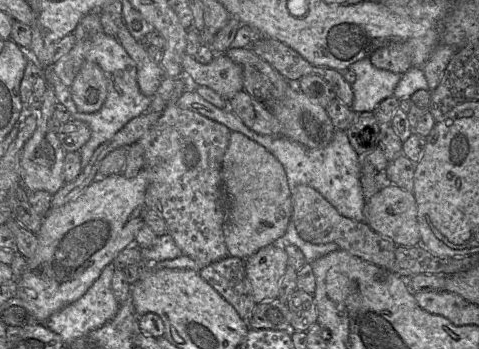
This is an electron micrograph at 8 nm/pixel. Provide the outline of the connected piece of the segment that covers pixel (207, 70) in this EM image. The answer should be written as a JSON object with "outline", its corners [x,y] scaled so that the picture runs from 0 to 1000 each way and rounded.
{"outline":[[[470,152],[449,155],[434,183],[411,178],[403,160],[384,158],[380,212],[401,249],[430,246],[472,289],[507,258],[507,203]]]}

